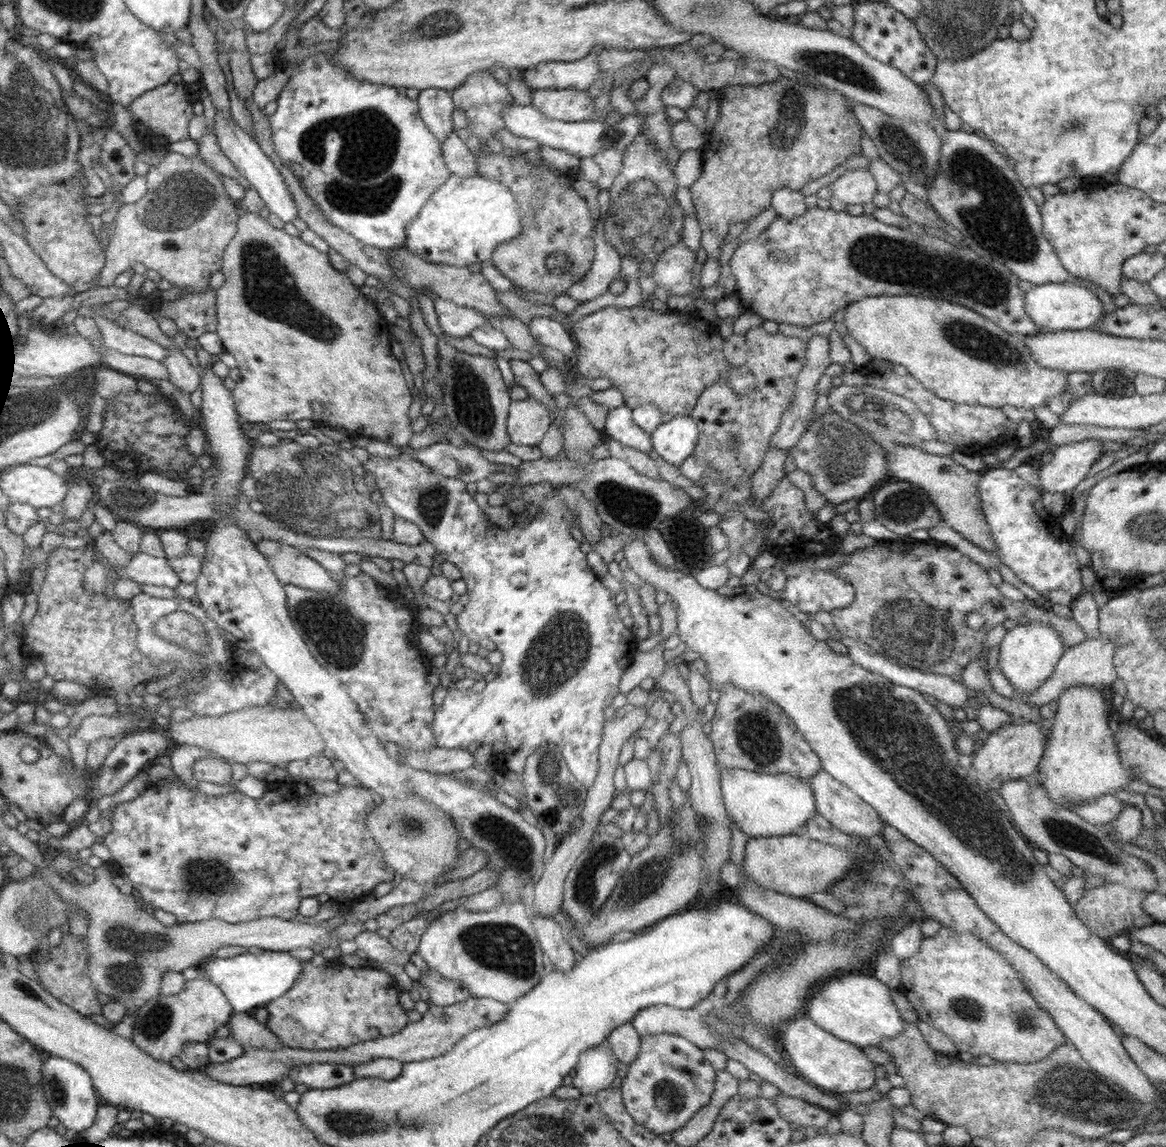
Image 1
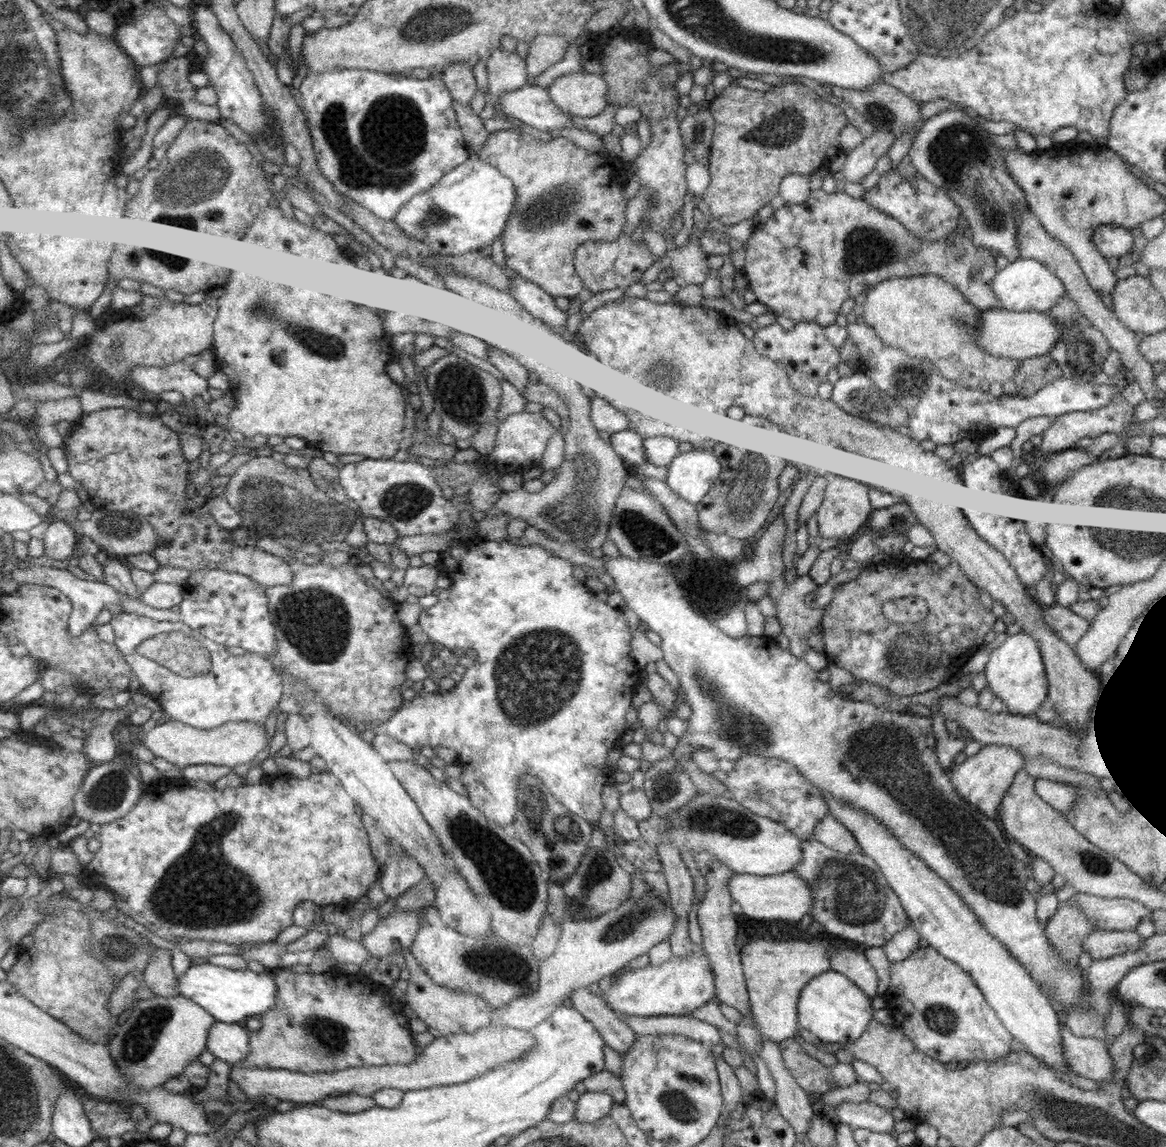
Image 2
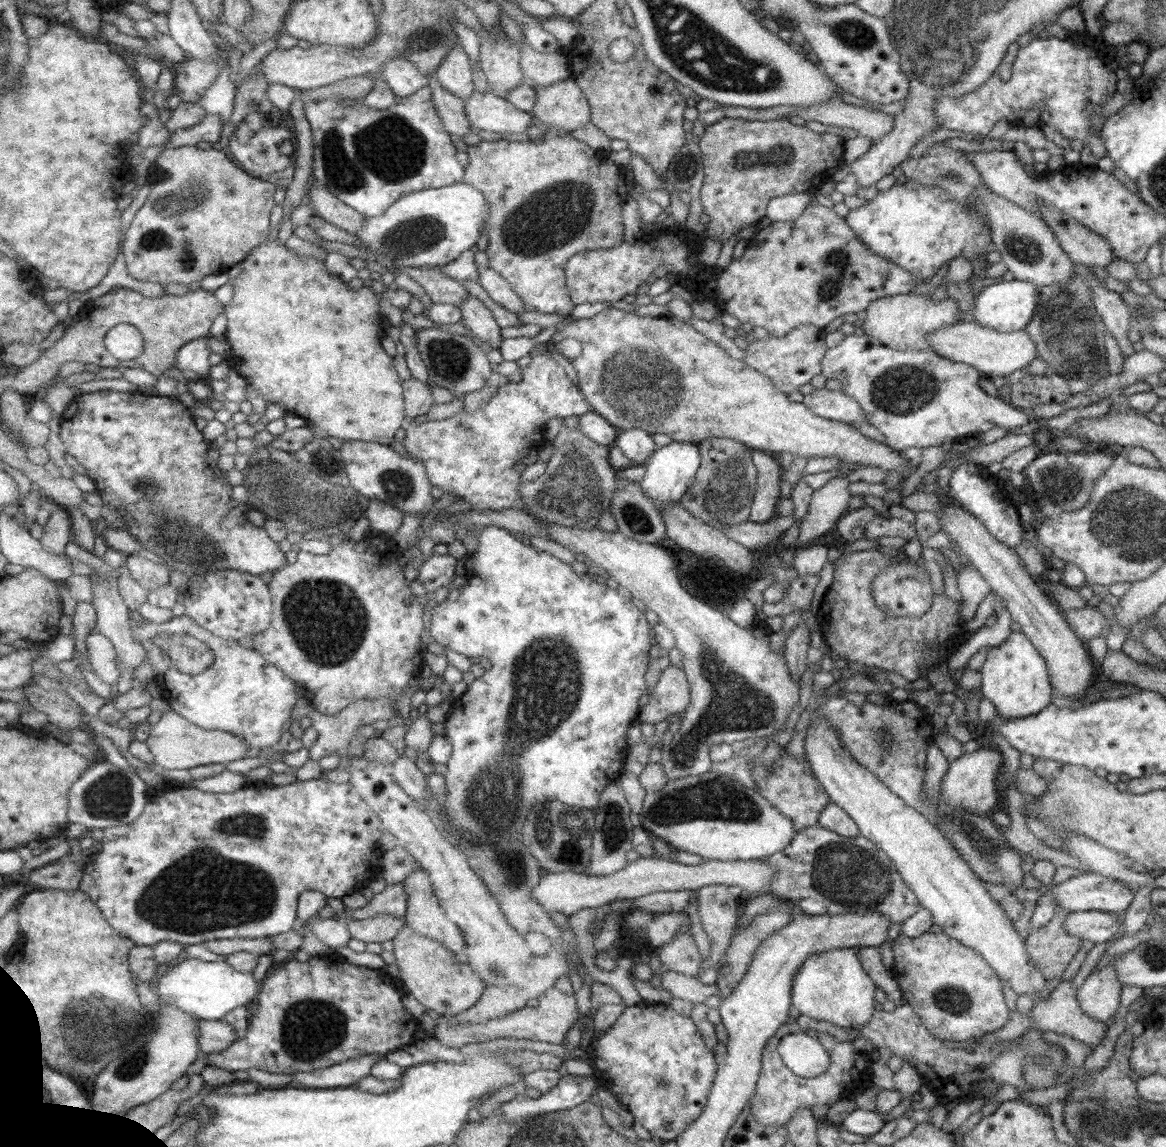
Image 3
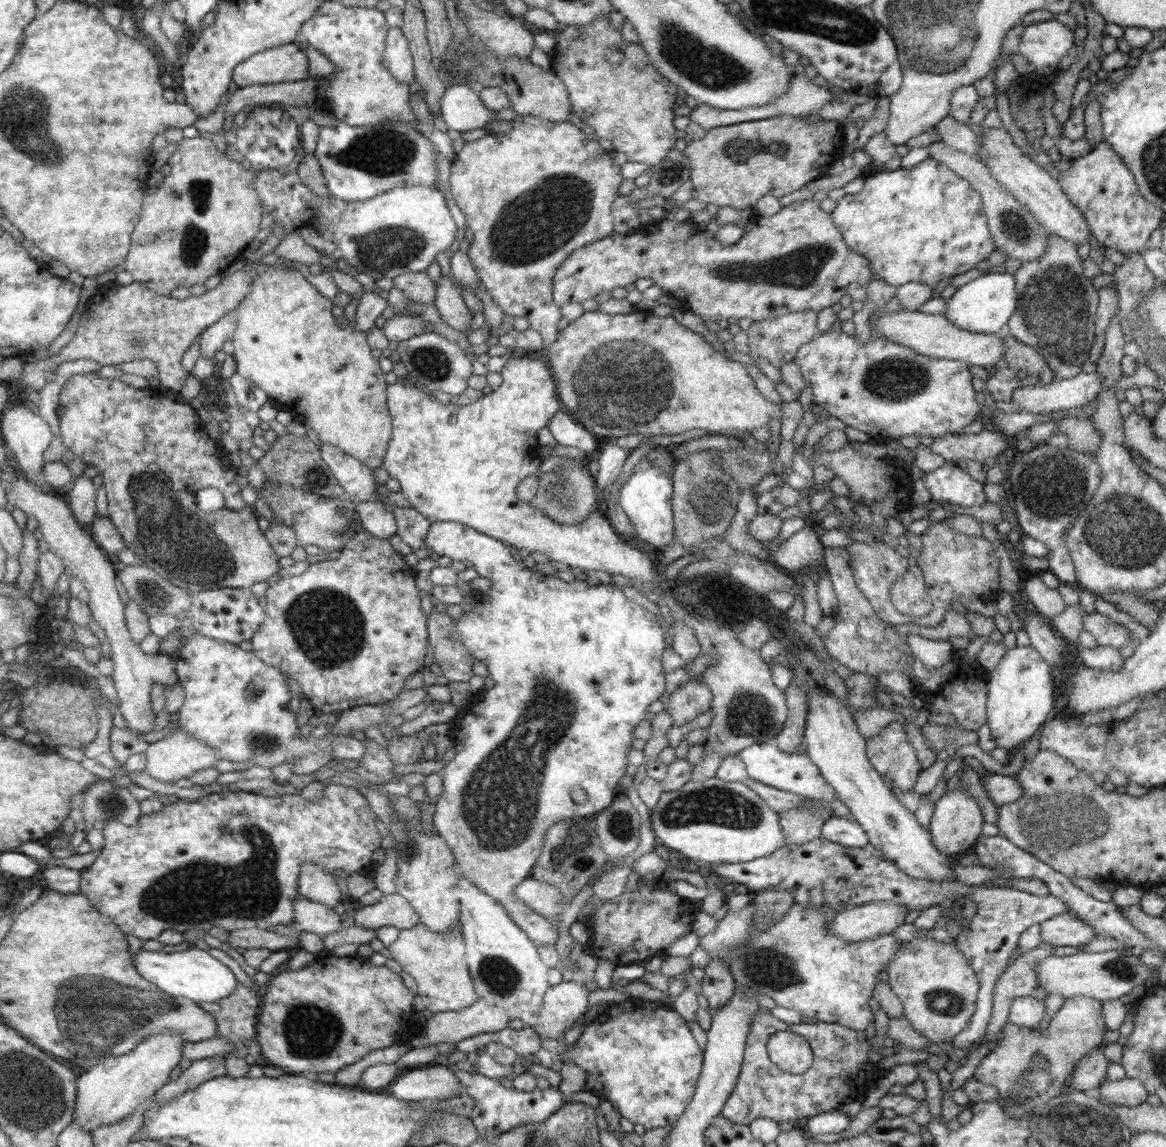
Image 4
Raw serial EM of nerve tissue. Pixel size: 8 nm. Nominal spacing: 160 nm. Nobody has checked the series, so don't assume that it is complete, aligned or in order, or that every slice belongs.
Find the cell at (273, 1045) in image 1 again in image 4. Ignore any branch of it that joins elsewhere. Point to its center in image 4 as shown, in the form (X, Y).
(68, 983)

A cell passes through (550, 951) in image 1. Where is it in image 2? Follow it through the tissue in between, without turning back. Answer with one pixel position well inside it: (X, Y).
(614, 1032)

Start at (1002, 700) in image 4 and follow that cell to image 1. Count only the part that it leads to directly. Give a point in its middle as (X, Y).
(1028, 653)

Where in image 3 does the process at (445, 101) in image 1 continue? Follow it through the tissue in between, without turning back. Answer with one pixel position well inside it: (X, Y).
(455, 75)

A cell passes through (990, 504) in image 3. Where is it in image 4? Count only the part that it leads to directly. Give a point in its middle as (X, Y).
(948, 484)

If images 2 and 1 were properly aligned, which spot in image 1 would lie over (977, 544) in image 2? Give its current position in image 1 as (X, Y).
(991, 537)

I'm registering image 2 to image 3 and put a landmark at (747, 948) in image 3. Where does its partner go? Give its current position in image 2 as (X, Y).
(746, 963)

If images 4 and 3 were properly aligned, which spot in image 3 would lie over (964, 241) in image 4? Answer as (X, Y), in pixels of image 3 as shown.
(967, 253)

